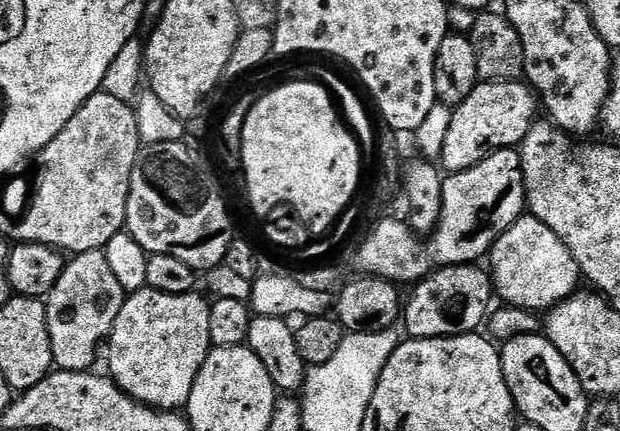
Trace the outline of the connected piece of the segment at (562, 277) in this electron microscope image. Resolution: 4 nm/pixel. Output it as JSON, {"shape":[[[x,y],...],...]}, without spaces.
{"shape":[[[521,216],[508,228],[496,235],[491,249],[486,255],[486,263],[492,269],[492,286],[501,303],[517,306],[523,310],[542,312],[557,302],[569,297],[573,291],[572,281],[578,278],[578,267],[572,261],[572,254],[554,231],[531,216]]]}

